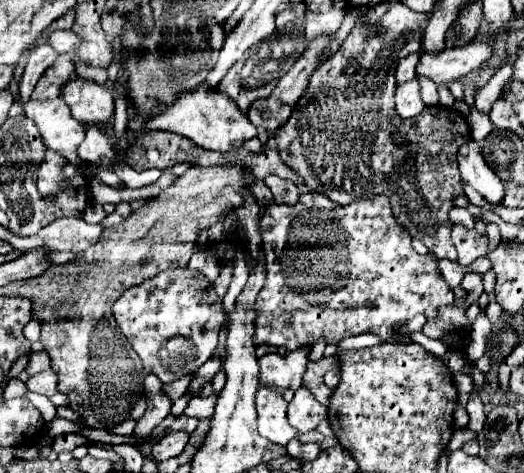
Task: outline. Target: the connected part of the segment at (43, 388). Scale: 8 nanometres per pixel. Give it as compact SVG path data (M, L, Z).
M52 370L35 374L29 377L25 383L29 391L37 394L51 397L58 392L58 388L56 388L56 374Z

